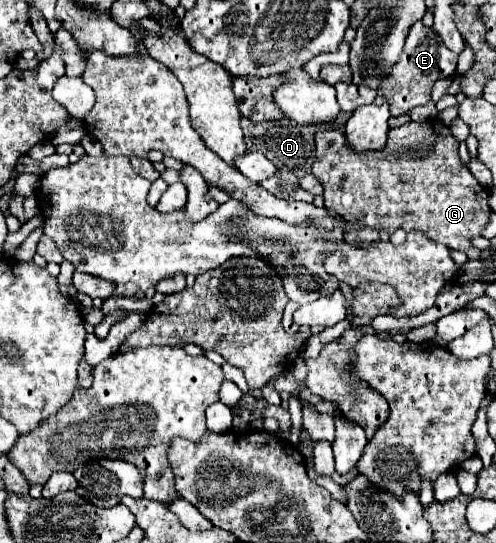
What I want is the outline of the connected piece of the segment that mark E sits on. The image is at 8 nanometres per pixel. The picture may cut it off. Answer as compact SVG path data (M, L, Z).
M419 20L409 30L405 48L399 56L399 62L393 64L393 70L389 70L389 76L381 82L381 86L377 90L377 98L383 100L383 102L385 100L389 102L391 116L401 116L401 114L407 114L411 108L415 108L419 104L427 104L431 100L433 84L439 78L453 76L455 72L457 72L457 54L449 52L449 48L445 48L445 44L437 36L437 32L433 32L433 28L427 28Z

